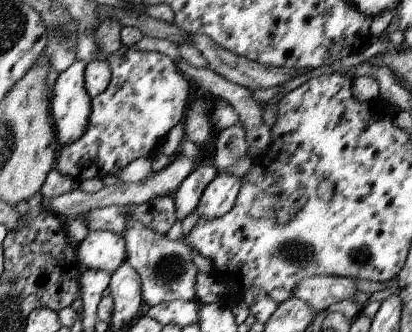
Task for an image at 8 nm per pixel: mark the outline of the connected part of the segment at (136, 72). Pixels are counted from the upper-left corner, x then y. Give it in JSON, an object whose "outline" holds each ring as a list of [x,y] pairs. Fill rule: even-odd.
{"outline":[[[130,46],[123,55],[117,52],[110,54],[107,61],[111,69],[110,83],[104,93],[91,99],[92,113],[88,119],[86,133],[83,133],[78,141],[58,148],[55,168],[78,184],[87,179],[102,180],[104,177],[116,175],[132,161],[143,156],[154,159],[160,153],[170,129],[185,117],[188,97],[192,95],[192,82],[179,70],[174,60],[164,53],[141,51]]]}

